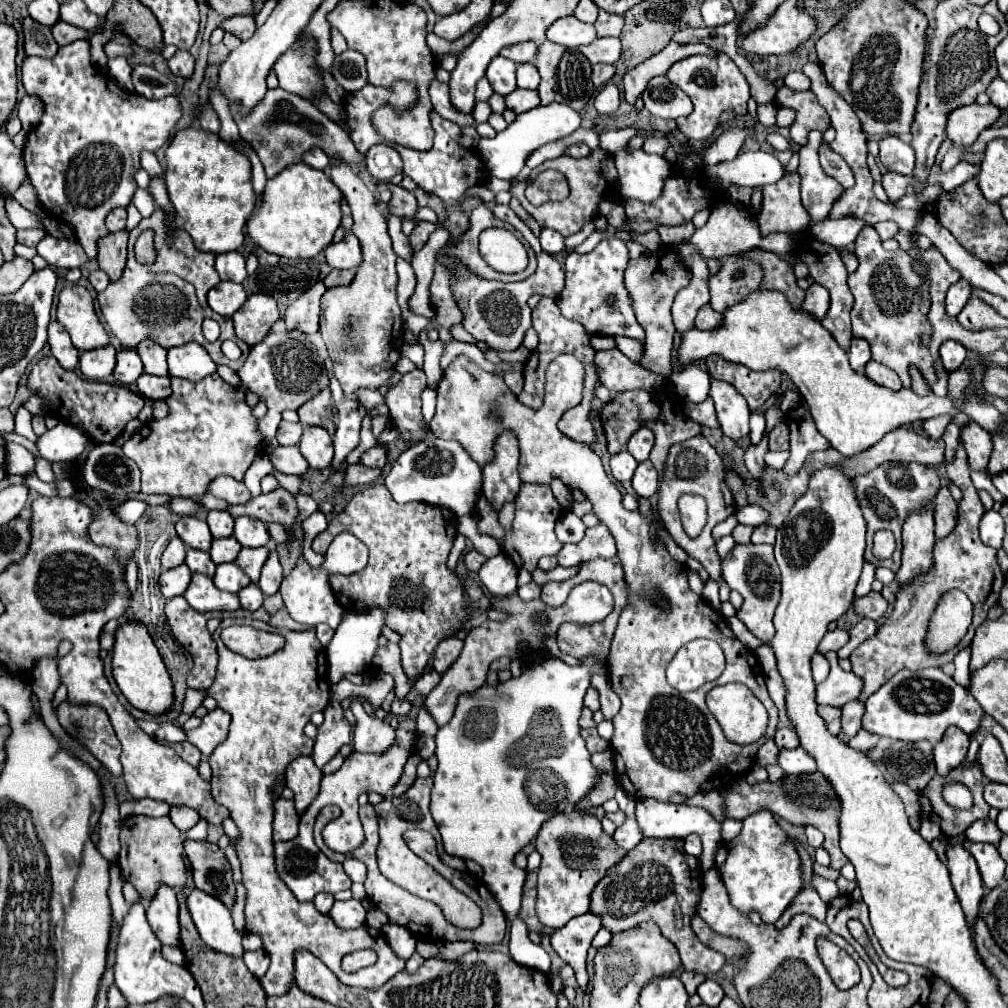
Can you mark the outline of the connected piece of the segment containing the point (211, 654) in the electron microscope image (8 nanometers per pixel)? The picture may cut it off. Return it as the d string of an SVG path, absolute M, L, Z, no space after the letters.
M174 597L166 603L166 619L168 619L168 625L174 633L174 637L190 651L192 659L194 659L194 667L188 675L188 687L192 689L208 689L214 679L216 679L216 665L218 665L218 653L216 653L216 643L212 641L210 633L208 633L208 627L206 627L206 621L212 619L212 617L226 617L228 613L200 613L196 609L192 609L184 597Z

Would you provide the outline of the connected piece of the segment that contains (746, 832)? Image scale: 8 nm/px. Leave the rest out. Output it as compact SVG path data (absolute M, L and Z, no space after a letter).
M764 809L752 813L752 817L746 817L742 823L744 829L736 839L720 843L716 869L728 887L732 905L736 905L742 913L756 909L764 923L776 923L794 897L804 889L800 855L794 841L780 829L770 811Z

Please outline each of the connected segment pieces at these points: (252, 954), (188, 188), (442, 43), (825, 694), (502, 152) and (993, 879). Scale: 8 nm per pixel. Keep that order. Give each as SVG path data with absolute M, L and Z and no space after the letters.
M264 949L246 951L244 961L246 961L246 967L252 971L252 975L258 977L258 979L262 979L264 973L268 971L268 967L270 967L270 955Z
M200 127L178 131L166 149L164 183L176 209L180 227L192 237L198 251L228 253L244 241L244 225L256 207L250 159Z
M484 24L476 25L476 27L474 27L470 33L467 33L464 35L464 37L461 37L460 39L453 42L442 39L431 32L427 34L426 42L428 48L434 55L441 55L446 53L454 53L455 55L458 55L474 41L484 26Z
M836 652L826 653L826 659L830 663L830 672L822 683L816 685L816 703L830 707L844 707L848 701L860 695L862 681L854 673L848 673L838 665Z
M552 103L552 105L540 105L528 113L522 113L516 117L514 123L510 123L502 133L498 133L494 139L480 139L478 149L484 157L484 163L488 165L488 173L498 179L514 179L518 177L518 171L524 167L526 157L556 139L562 139L566 135L572 135L580 127L580 113L570 109L568 105Z
M966 841L964 845L978 863L982 883L988 889L994 889L1004 879L1004 869L1006 869L1006 861L1000 857L998 849L988 843L972 843L972 841Z

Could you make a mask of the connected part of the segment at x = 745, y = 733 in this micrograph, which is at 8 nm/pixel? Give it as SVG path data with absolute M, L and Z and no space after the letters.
M728 683L722 687L714 687L708 697L706 697L710 713L716 717L724 735L733 743L745 745L758 741L764 735L766 723L768 723L768 713L764 705L752 695L752 691L746 685L740 683Z

